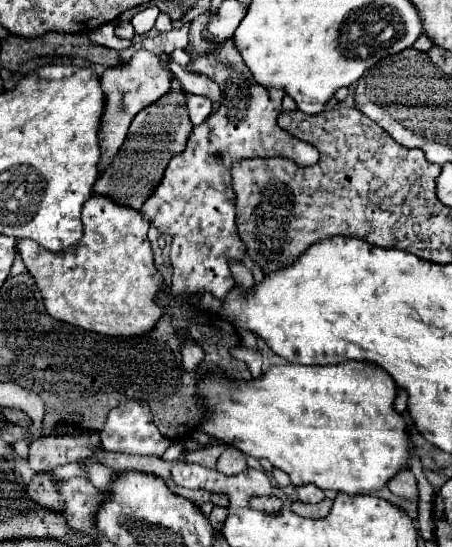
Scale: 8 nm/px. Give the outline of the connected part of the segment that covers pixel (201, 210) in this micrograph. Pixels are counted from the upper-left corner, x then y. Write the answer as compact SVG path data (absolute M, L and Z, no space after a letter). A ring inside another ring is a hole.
M230 39L216 51L214 59L210 55L192 59L188 67L192 71L210 73L210 77L222 85L226 101L222 101L218 111L202 125L192 129L186 149L178 157L172 157L162 183L140 213L148 217L160 233L172 235L170 263L174 269L174 297L208 291L224 301L234 289L230 263L242 261L246 255L246 247L236 229L236 195L230 177L232 165L254 157L286 157L300 167L312 167L318 161L318 151L310 143L278 127L276 119L282 113L284 91L254 85Z

